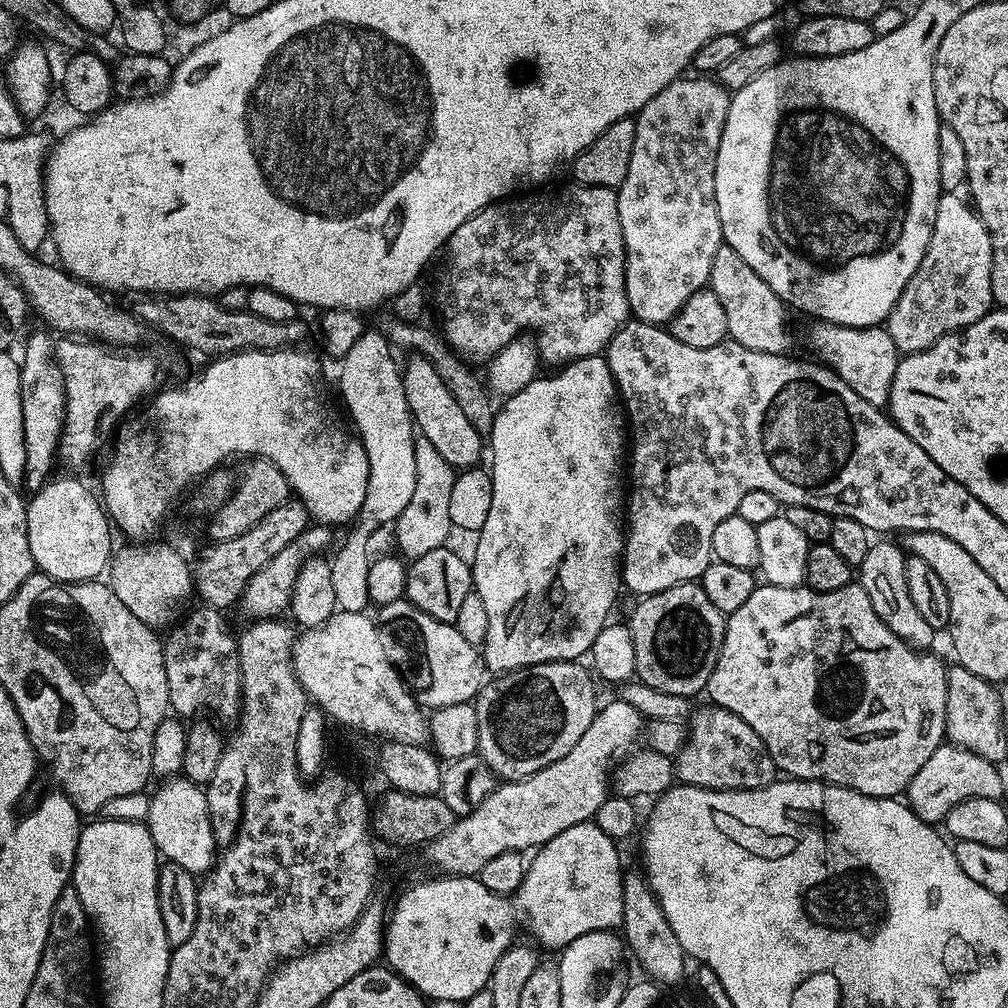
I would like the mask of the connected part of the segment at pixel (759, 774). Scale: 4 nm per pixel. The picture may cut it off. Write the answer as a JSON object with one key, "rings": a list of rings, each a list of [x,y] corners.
{"rings":[[[697,707],[687,721],[688,739],[674,758],[676,780],[681,784],[710,790],[758,790],[778,779],[778,769],[766,742],[754,734],[738,714],[725,708]]]}

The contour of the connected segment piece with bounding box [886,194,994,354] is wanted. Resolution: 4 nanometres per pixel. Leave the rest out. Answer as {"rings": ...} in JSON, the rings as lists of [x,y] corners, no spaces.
{"rings":[[[960,194],[941,195],[934,214],[934,230],[930,234],[930,246],[926,246],[926,254],[918,270],[914,270],[914,278],[906,282],[906,290],[902,290],[894,310],[890,310],[888,315],[886,327],[890,338],[894,338],[897,352],[901,354],[920,352],[923,348],[929,348],[949,332],[958,332],[993,311],[994,301],[990,286],[992,239],[975,207],[962,197]]]}

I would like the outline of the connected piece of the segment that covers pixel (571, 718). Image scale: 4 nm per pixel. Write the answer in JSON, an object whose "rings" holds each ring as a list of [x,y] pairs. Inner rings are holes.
{"rings":[[[574,660],[542,662],[529,668],[519,668],[489,679],[481,688],[474,703],[478,714],[477,753],[490,766],[490,770],[501,781],[521,780],[546,766],[558,762],[576,745],[578,738],[586,734],[586,726],[594,722],[598,711],[596,688],[592,685],[594,676],[583,663]]]}

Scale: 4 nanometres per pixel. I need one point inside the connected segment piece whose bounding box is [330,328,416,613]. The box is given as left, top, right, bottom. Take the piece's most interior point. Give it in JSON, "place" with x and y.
{"place":[371,383]}

